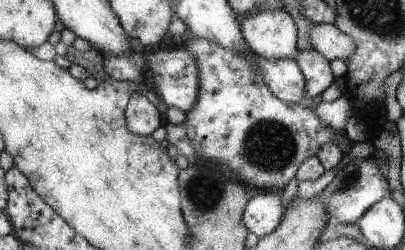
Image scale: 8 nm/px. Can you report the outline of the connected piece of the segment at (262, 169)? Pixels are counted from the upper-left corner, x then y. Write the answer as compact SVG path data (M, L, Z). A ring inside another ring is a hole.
M187 32L184 47L197 57L201 66L201 96L197 107L186 114L186 130L200 159L218 162L230 176L244 181L259 192L275 192L287 186L297 176L306 159L316 157L326 144L338 144L340 136L326 126L306 103L290 104L282 101L266 84L264 74L254 66L254 56L248 48L222 48Z

